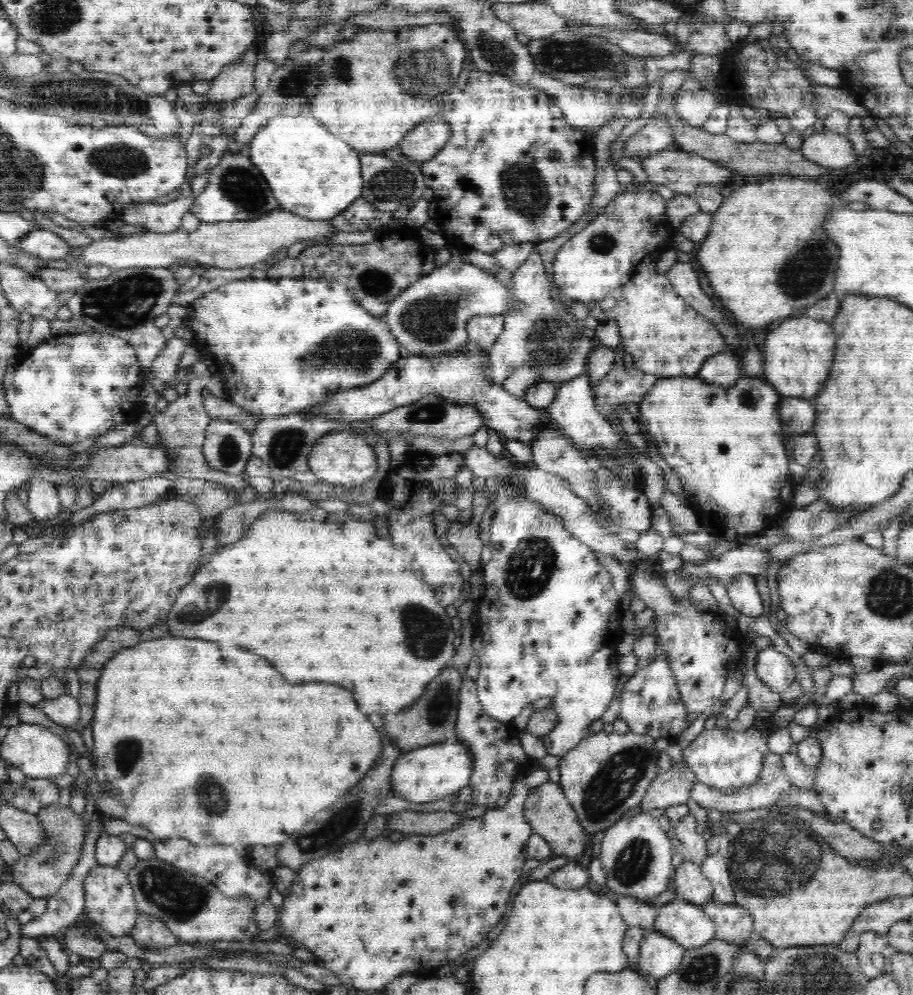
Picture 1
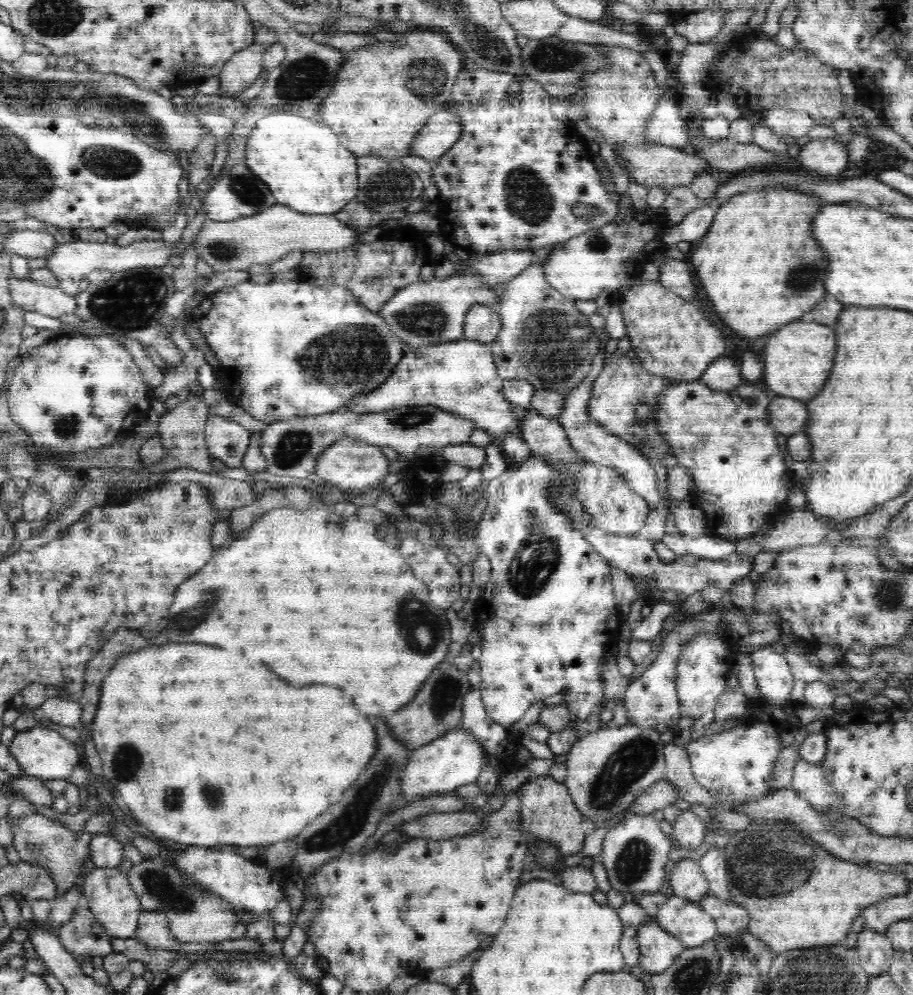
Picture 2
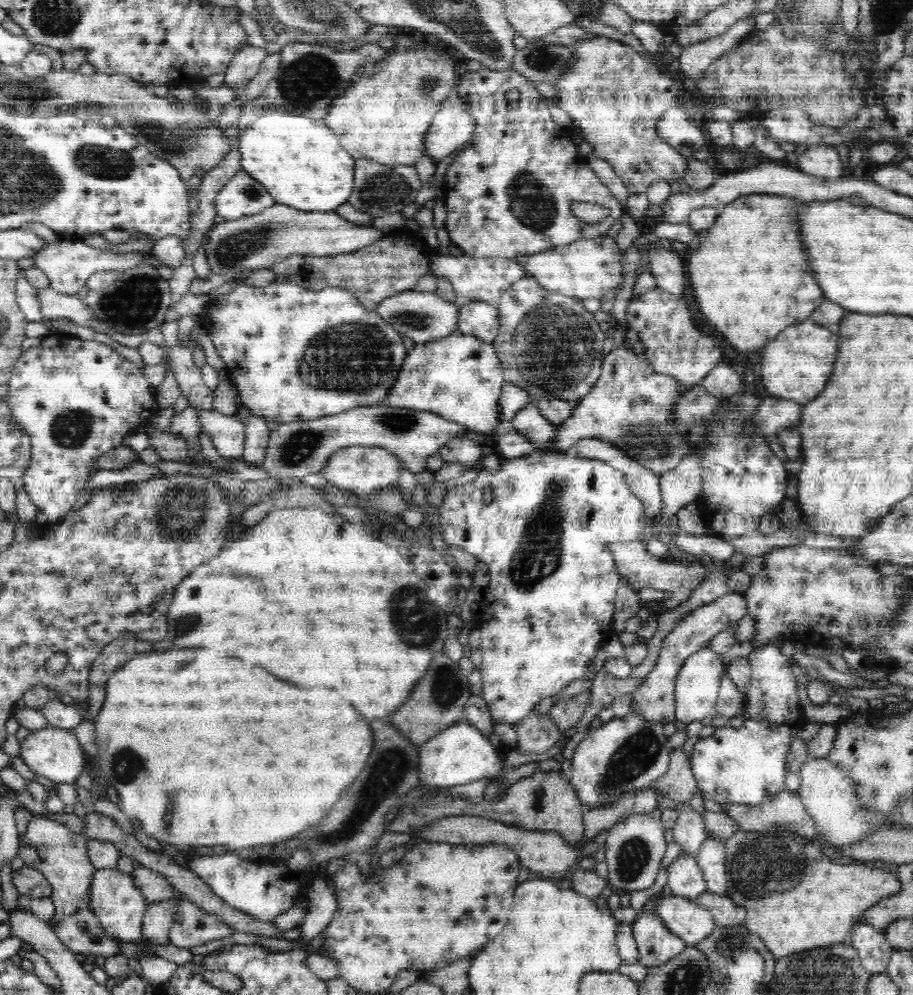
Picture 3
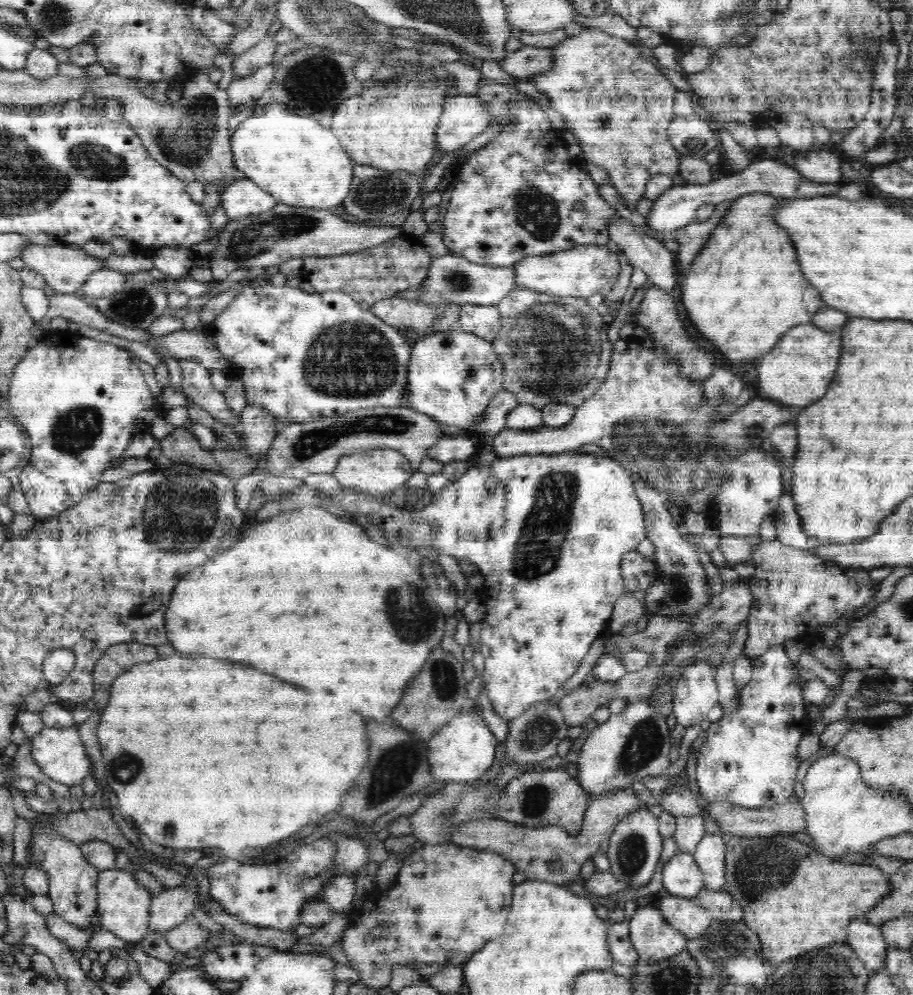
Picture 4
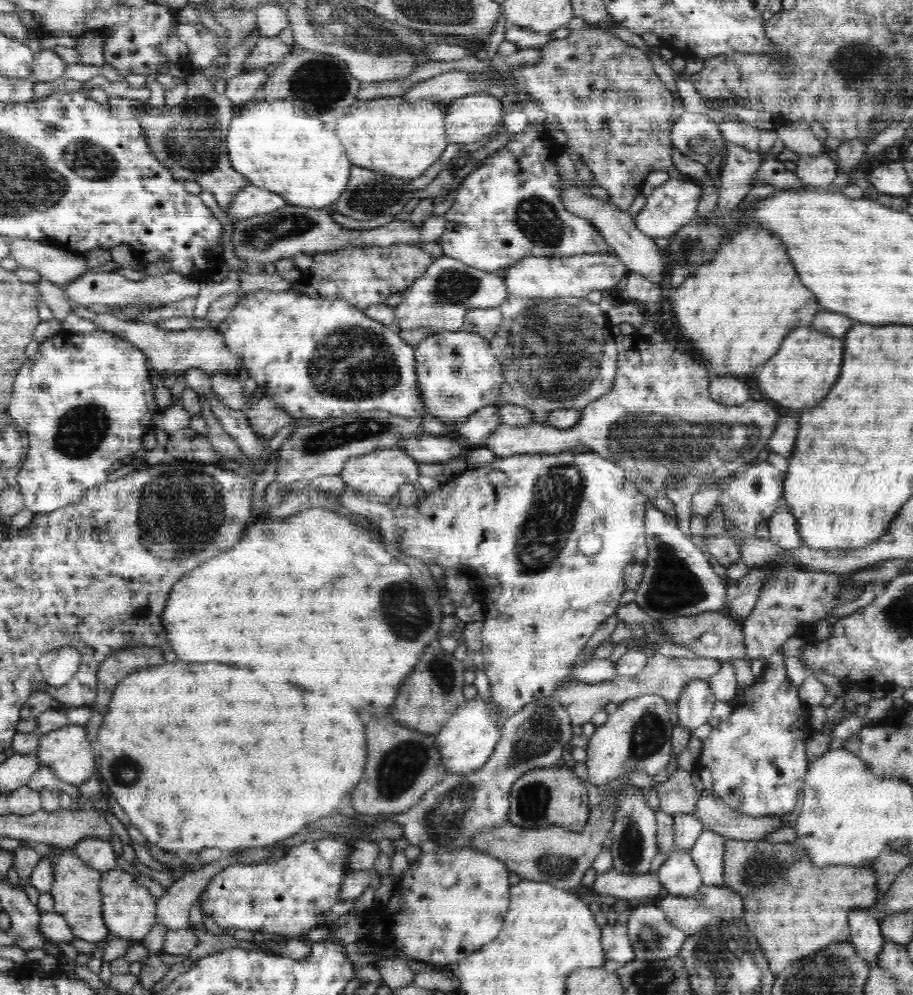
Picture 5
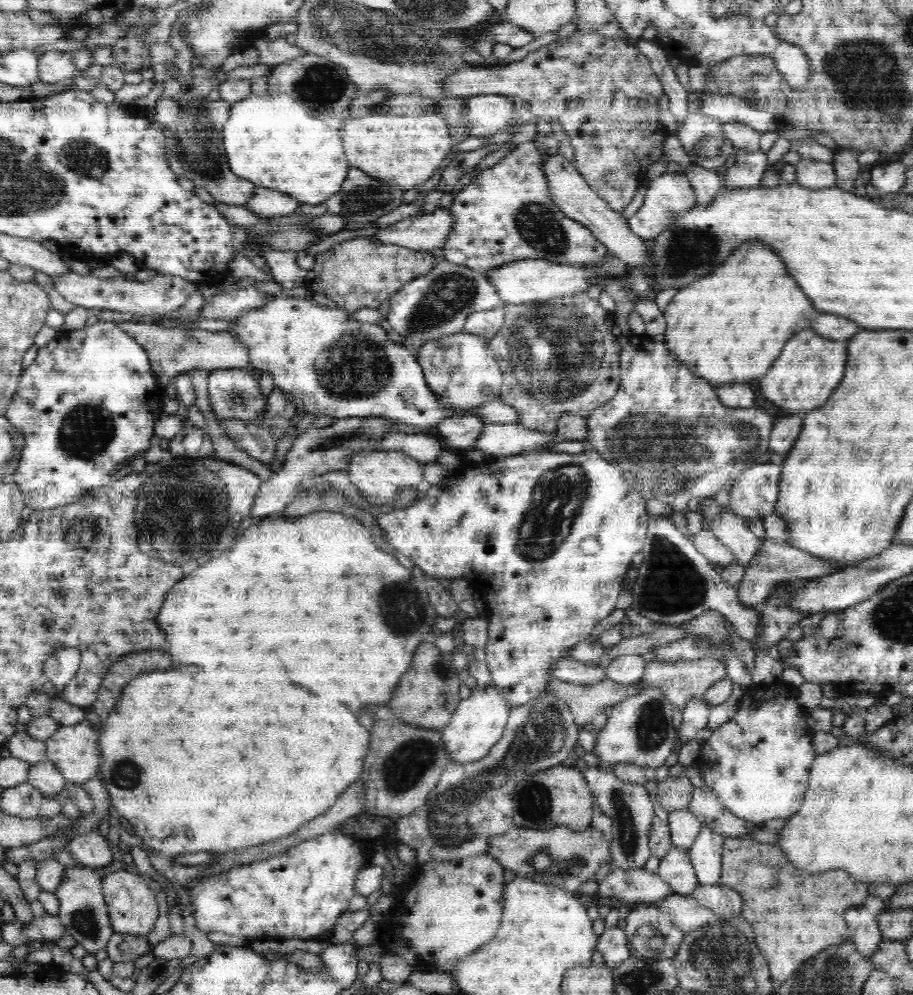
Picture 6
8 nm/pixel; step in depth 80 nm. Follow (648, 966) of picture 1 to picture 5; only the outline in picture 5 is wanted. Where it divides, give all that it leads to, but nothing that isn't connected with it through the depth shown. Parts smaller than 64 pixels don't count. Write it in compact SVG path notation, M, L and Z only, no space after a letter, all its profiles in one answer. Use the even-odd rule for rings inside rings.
M658 903L632 910L627 919L627 934L637 960L663 960L676 957L688 936L672 925Z

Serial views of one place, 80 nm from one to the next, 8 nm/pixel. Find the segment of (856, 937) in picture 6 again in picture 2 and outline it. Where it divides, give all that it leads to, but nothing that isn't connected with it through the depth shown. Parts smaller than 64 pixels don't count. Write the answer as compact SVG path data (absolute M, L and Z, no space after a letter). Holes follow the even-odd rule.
M872 929L862 930L858 934L855 949L861 958L861 966L870 978L887 973L895 949L885 934Z

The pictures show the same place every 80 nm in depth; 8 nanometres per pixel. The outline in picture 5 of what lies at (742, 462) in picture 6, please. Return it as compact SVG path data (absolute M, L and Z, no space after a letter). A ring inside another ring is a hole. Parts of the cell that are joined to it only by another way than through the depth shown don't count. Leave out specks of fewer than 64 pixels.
M618 335L618 366L616 378L610 392L600 396L582 410L580 420L572 426L560 430L552 425L528 423L513 427L500 423L487 437L482 446L494 452L495 457L508 457L520 454L558 454L570 451L584 444L601 458L618 464L626 477L646 498L662 497L675 506L679 528L690 534L692 513L691 499L694 494L708 486L725 488L731 478L741 474L744 466L757 459L761 450L767 447L769 438L776 428L779 415L770 404L748 400L740 406L724 406L710 397L710 380L705 366L698 360L680 353L676 344L664 341L651 343L636 335Z

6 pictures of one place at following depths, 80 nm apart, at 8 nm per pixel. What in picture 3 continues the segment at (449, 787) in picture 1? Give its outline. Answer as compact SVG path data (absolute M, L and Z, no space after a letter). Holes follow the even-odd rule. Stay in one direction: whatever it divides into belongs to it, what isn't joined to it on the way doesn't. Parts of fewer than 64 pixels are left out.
M462 722L451 724L446 730L438 732L436 736L420 746L420 760L418 762L418 777L421 786L444 788L458 786L481 778L498 775L503 768L504 761L500 760L497 751L487 736L476 729L472 723Z

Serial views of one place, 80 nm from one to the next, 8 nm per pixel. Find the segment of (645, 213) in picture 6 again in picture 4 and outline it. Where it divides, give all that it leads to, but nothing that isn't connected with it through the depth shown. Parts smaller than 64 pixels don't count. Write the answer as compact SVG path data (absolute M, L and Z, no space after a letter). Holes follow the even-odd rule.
M776 158L758 160L753 162L742 172L730 173L724 177L712 180L706 184L676 183L661 192L653 202L653 206L646 217L646 226L654 232L667 236L670 232L682 228L695 220L699 206L706 203L718 204L719 202L736 200L739 196L753 192L768 193L778 199L785 198L810 198L820 195L834 195L849 181L812 182L804 178L795 168L780 164Z

